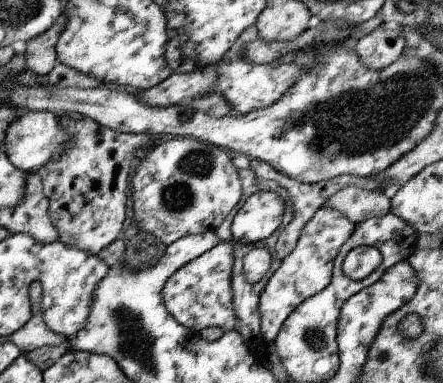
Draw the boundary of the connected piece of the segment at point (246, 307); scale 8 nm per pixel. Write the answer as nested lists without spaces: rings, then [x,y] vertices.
[[[279,230],[273,233],[270,237],[263,239],[255,244],[243,244],[240,245],[236,243],[236,247],[234,250],[234,265],[232,266],[232,289],[233,289],[233,306],[234,313],[238,318],[235,330],[241,333],[241,336],[244,338],[244,343],[249,347],[249,351],[251,351],[258,359],[261,357],[259,352],[263,352],[263,348],[267,344],[267,340],[261,334],[260,331],[260,314],[258,311],[258,304],[260,299],[260,294],[264,289],[264,286],[267,284],[268,276],[265,276],[256,283],[250,283],[243,272],[243,264],[242,260],[245,258],[246,254],[249,254],[253,249],[267,249],[272,256],[272,263],[270,264],[270,269],[268,270],[269,275],[272,275],[279,266],[281,266],[282,260],[278,257],[276,253],[276,242],[278,241],[279,235],[282,230]]]

